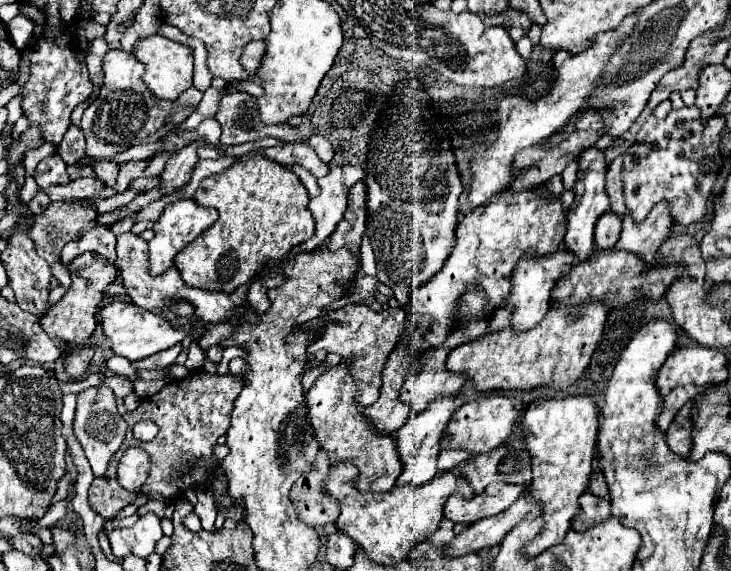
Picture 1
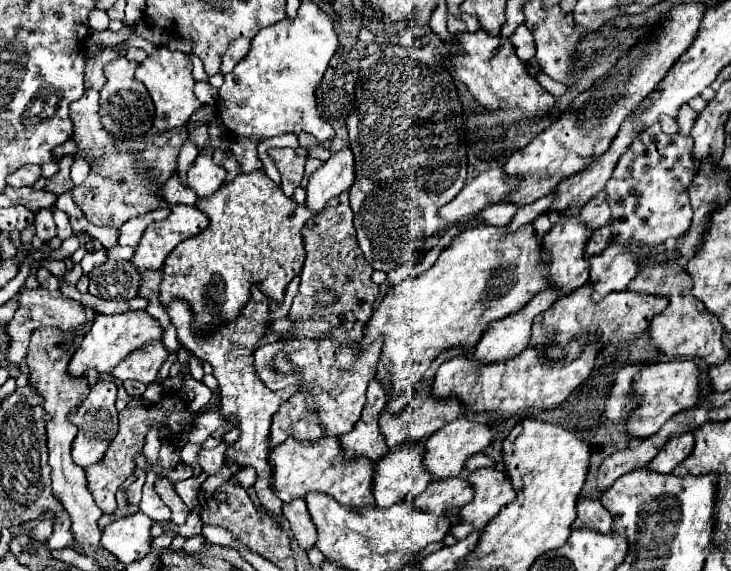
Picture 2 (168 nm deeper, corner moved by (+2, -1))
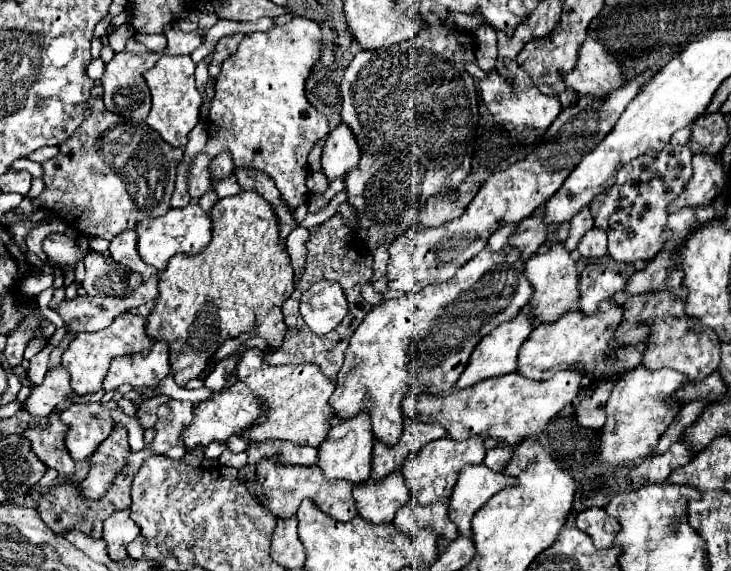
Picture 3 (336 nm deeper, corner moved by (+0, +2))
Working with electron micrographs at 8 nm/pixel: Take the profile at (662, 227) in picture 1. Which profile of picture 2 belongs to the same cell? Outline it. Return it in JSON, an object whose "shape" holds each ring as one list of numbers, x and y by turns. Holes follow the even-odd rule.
{"shape":[[611,243,603,253,589,259,589,283,593,285,593,301,599,301,611,291,625,291,629,281,637,275,637,261,633,259,631,245,621,247]]}

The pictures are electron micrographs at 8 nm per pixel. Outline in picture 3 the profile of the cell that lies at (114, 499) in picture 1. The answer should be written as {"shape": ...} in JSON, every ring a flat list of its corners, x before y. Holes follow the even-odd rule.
{"shape":[[117,424,107,440,99,444,99,448,89,458,89,474,81,482,81,490,87,498,99,500,115,482,115,474,121,472,127,456,131,454,127,442,127,428]]}

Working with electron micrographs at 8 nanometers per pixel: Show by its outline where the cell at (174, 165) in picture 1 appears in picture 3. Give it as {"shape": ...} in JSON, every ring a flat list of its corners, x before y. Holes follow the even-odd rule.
{"shape":[[127,230,121,232,121,236,117,236,115,240,109,242,109,252,111,258,125,264,129,270,135,270,143,276,143,280,149,280,151,276,159,276,159,272,155,268,151,268,149,264,145,264,137,252,137,232,135,230]]}

